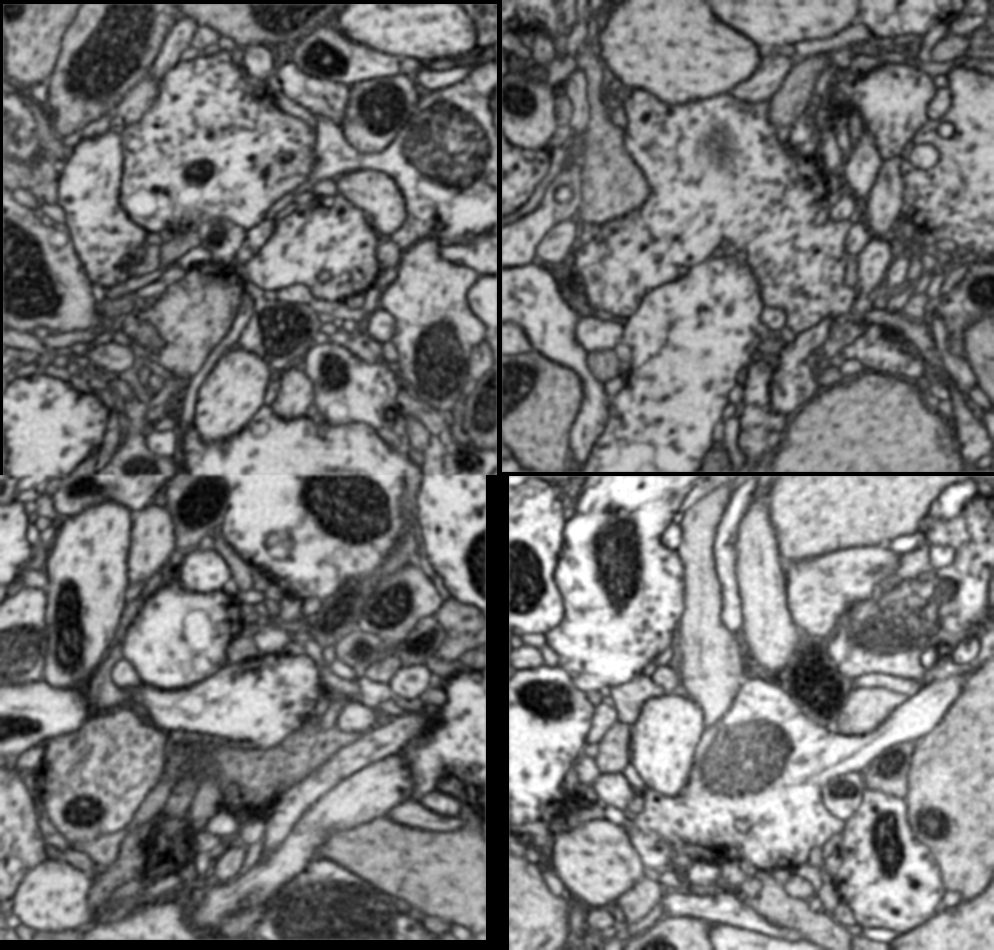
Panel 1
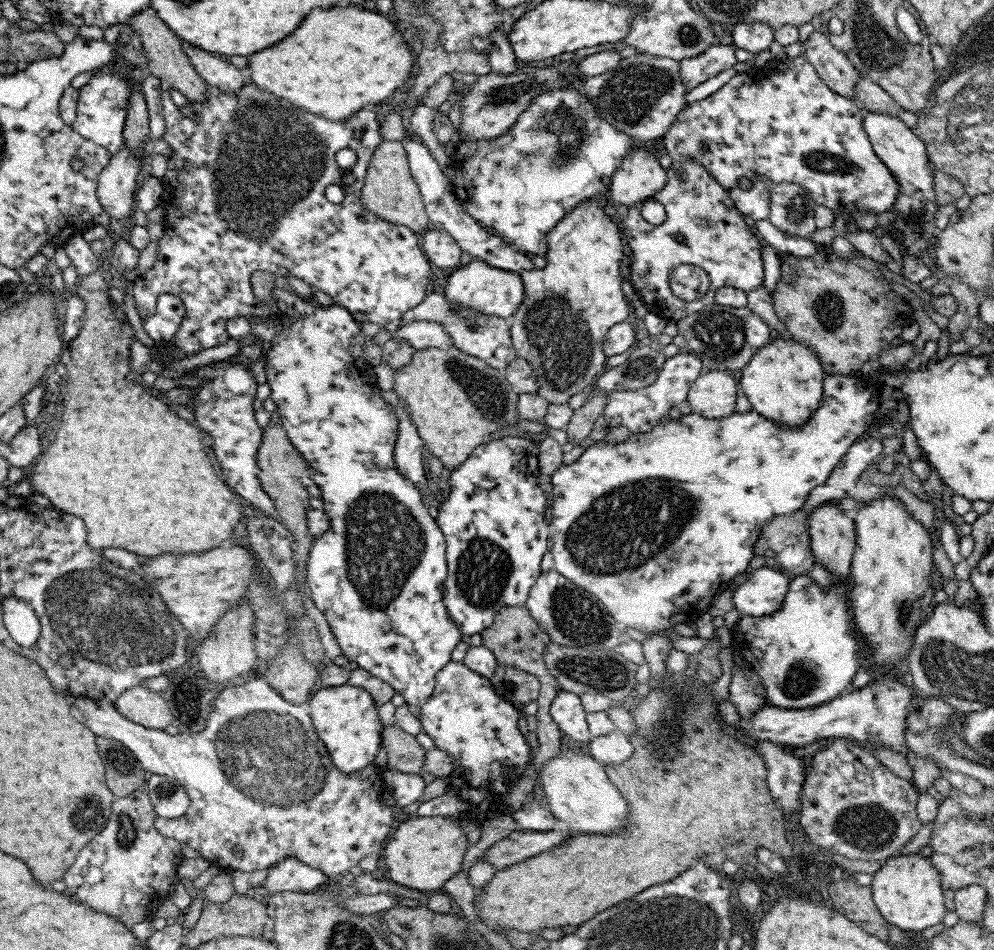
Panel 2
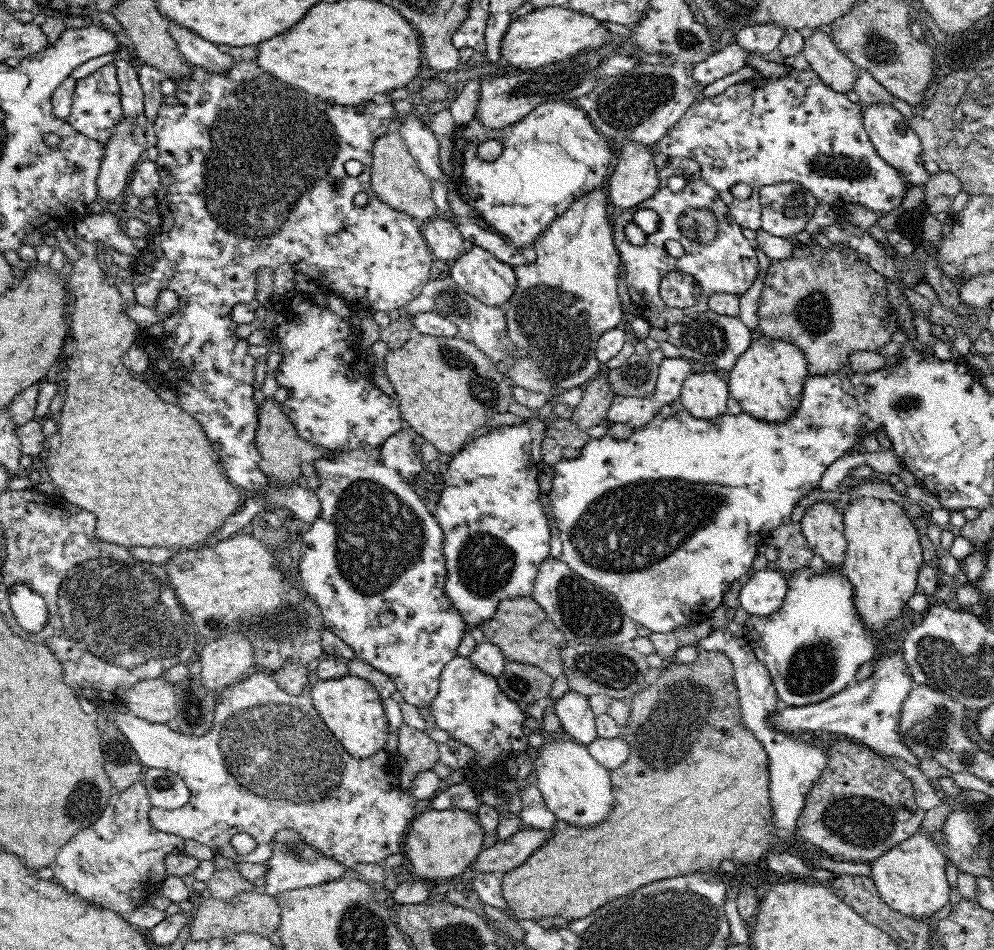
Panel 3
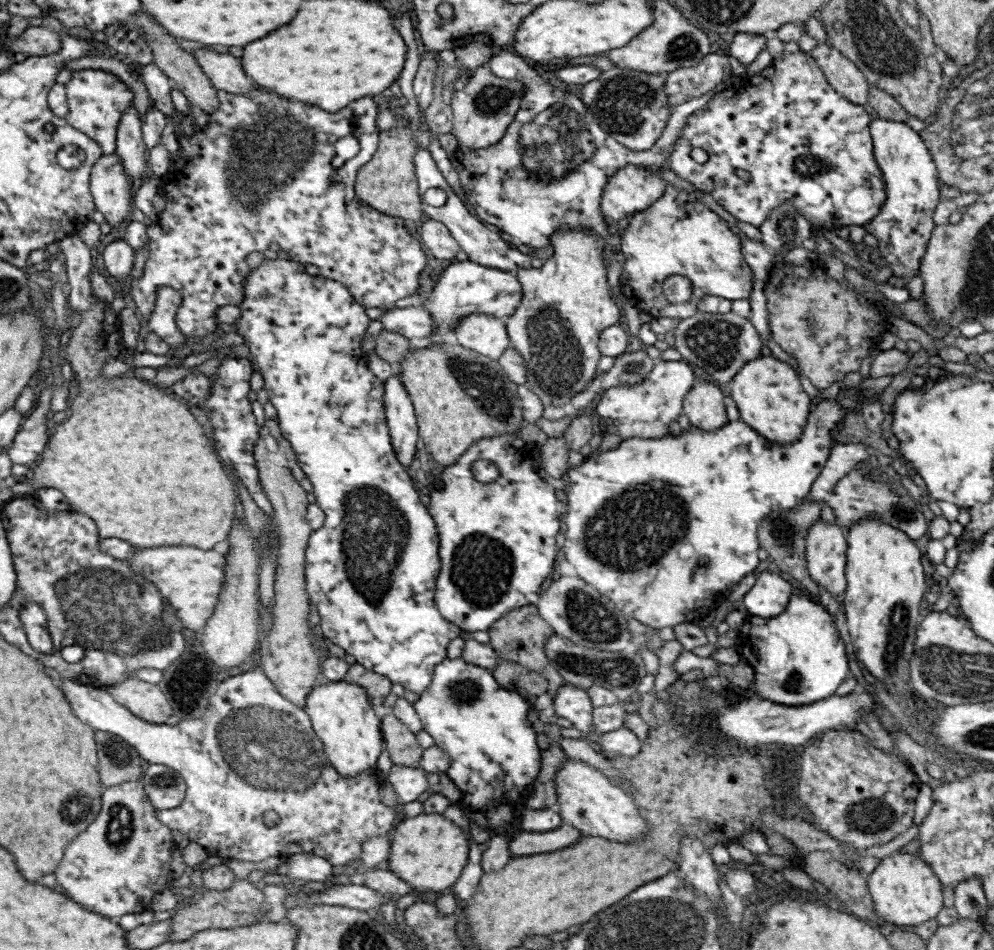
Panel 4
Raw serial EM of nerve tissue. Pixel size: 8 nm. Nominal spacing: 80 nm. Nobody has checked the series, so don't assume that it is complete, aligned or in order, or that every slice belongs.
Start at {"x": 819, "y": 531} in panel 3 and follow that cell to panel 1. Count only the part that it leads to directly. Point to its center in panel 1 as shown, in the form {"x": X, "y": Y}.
{"x": 153, "y": 543}

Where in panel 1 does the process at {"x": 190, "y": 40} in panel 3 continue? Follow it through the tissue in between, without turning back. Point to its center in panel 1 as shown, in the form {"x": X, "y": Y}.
{"x": 768, "y": 79}

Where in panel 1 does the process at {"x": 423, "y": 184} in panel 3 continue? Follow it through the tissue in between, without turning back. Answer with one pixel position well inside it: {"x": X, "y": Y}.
{"x": 611, "y": 185}

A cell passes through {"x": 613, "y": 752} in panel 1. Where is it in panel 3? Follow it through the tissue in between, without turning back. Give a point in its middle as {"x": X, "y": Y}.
{"x": 421, "y": 752}

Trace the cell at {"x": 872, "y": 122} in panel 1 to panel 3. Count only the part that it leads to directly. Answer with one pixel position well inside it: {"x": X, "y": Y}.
{"x": 97, "y": 105}

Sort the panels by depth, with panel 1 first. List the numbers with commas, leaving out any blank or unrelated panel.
1, 4, 2, 3

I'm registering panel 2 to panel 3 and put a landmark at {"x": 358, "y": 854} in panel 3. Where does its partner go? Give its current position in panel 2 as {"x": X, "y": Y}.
{"x": 346, "y": 860}

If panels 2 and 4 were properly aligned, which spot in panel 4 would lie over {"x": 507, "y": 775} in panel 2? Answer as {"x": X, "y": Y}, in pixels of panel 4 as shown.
{"x": 512, "y": 772}

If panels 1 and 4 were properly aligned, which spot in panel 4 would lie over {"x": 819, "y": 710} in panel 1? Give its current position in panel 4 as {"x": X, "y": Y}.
{"x": 188, "y": 702}

